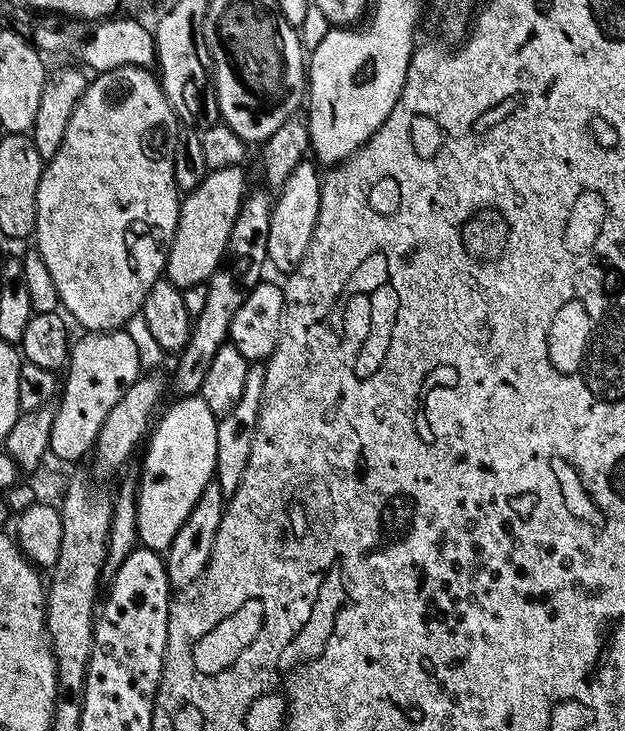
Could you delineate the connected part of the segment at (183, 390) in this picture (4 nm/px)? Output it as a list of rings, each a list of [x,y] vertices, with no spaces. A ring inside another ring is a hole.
[[[249,191],[240,203],[238,218],[234,218],[234,226],[230,229],[230,238],[226,242],[226,250],[220,259],[220,267],[207,282],[206,307],[192,321],[192,333],[186,346],[175,357],[176,369],[170,376],[170,388],[176,391],[177,397],[194,396],[199,393],[202,381],[206,379],[211,359],[222,346],[229,343],[228,331],[230,322],[234,322],[234,314],[250,298],[250,290],[261,283],[264,268],[269,267],[268,239],[270,238],[270,218],[272,217],[273,197],[267,191]]]

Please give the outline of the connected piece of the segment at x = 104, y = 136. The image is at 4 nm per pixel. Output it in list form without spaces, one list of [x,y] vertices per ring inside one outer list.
[[[138,65],[122,66],[120,69],[93,75],[89,79],[88,89],[82,94],[78,106],[74,106],[74,114],[70,114],[70,126],[66,126],[66,138],[62,138],[58,154],[54,154],[54,158],[45,163],[42,182],[38,186],[38,222],[34,248],[39,252],[42,262],[46,262],[46,266],[50,269],[50,278],[54,278],[60,308],[73,321],[76,319],[84,327],[85,333],[114,332],[123,329],[128,320],[143,309],[146,294],[150,294],[150,286],[154,286],[154,282],[165,275],[168,267],[168,251],[174,242],[182,199],[174,178],[174,146],[178,146],[181,127],[182,121],[174,114],[157,73]]]

